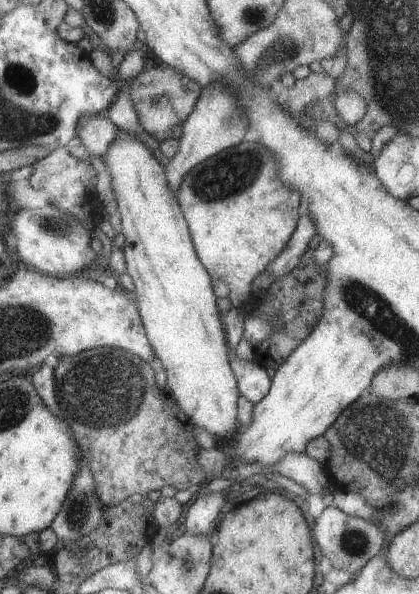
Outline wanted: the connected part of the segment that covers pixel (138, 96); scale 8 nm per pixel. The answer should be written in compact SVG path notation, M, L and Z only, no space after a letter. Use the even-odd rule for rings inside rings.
M147 54L144 68L128 83L128 95L137 115L138 125L158 143L165 139L178 139L182 135L182 126L201 93L201 87L178 73L174 67L168 67L154 54Z

